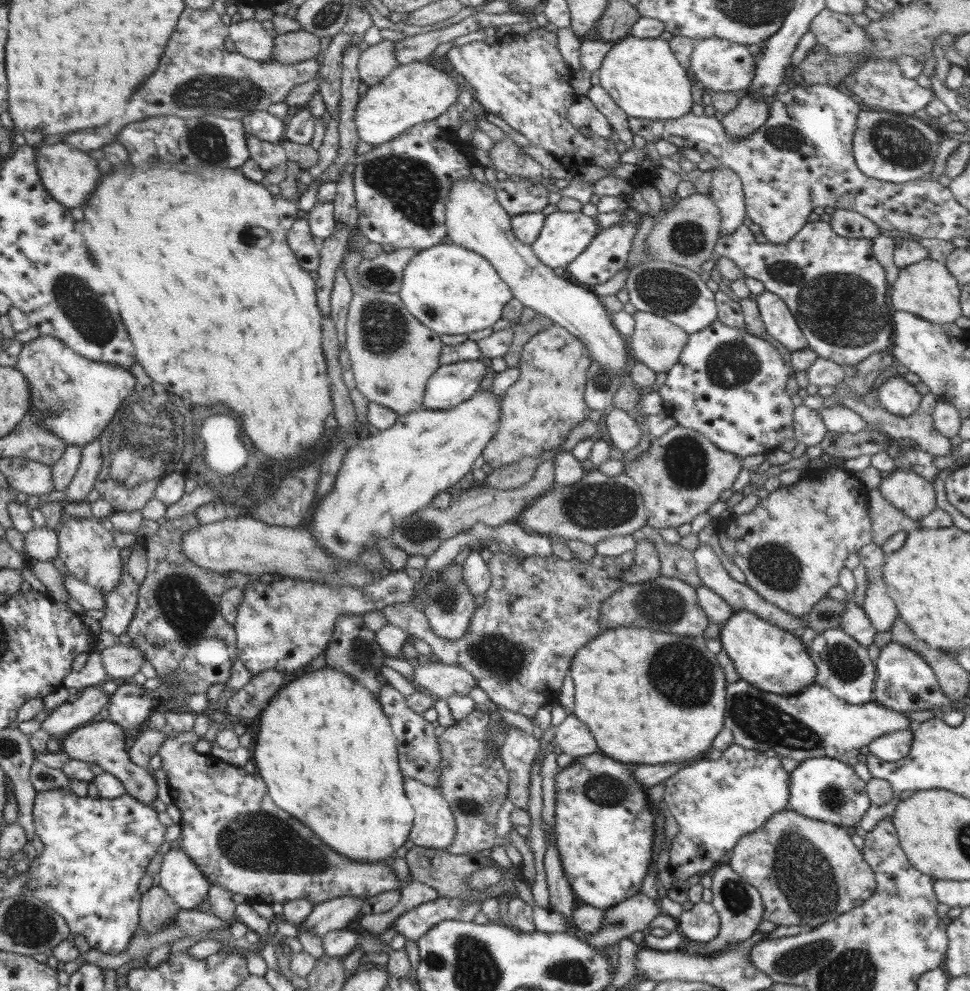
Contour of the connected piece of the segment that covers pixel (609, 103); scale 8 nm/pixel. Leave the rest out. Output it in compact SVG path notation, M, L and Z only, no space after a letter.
M592 85L588 89L587 97L596 110L607 119L613 132L618 134L619 139L626 144L627 150L634 148L633 134L628 130L628 116L612 101L606 90L600 85Z

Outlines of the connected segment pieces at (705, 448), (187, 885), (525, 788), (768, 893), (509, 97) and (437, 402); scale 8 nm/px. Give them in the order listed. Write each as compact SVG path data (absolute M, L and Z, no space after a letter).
M678 424L660 438L653 437L646 452L637 454L634 461L624 462L623 466L623 474L632 479L641 491L641 498L647 511L647 525L657 530L677 528L691 523L700 513L706 513L710 506L719 500L722 492L732 489L740 470L743 470L742 458L717 448L703 434Z
M183 849L164 853L160 871L160 886L183 909L194 909L209 893L211 883Z
M510 725L507 737L498 750L508 771L507 798L518 809L526 809L530 803L530 768L540 750L540 741L520 728Z
M787 807L774 813L762 828L742 836L732 848L729 865L740 878L758 889L764 905L762 918L778 926L821 926L862 905L874 894L877 886L870 865L864 860L862 851L852 843L845 827L810 820Z
M540 27L526 36L510 33L490 45L482 41L454 46L445 55L455 72L472 84L476 101L487 113L498 116L524 134L530 145L547 150L570 175L584 165L606 169L620 165L620 153L610 138L602 138L596 133L584 135L566 119L575 102L575 90L570 86L574 70L563 61L557 49L556 30L552 27Z
M480 359L440 365L426 383L422 406L428 410L458 406L476 394L484 376L486 364Z

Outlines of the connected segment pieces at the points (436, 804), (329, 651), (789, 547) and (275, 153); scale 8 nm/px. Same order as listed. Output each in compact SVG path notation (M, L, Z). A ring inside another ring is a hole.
M403 776L403 780L406 796L415 812L409 839L418 846L447 850L456 835L456 822L448 801L439 787L408 776Z
M350 614L338 616L332 631L331 639L326 649L326 665L332 670L344 672L352 680L356 680L362 688L370 690L370 694L379 700L378 694L384 684L389 684L383 675L380 675L380 668L384 668L384 658L389 656L382 652L380 643L376 641L375 632L364 625L363 618Z
M827 466L820 476L808 476L804 480L800 480L791 486L781 486L776 492L772 492L758 501L758 505L753 508L751 512L735 517L728 522L728 526L718 534L720 538L720 546L726 555L728 555L734 564L744 572L746 576L746 585L754 590L761 598L771 602L772 604L782 607L782 610L792 613L799 617L808 616L812 611L814 605L823 600L828 595L828 591L835 586L838 586L840 570L845 567L845 562L850 554L857 554L857 552L870 541L872 541L871 519L868 513L867 490L859 479L856 478L855 473L849 472L845 469L837 469Z
M246 133L246 146L250 152L250 159L254 160L263 172L262 186L278 185L287 180L287 162L289 160L280 142L266 142Z

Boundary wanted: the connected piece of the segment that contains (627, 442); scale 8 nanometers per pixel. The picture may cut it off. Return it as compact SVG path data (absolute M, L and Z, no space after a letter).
M618 408L606 411L601 424L605 424L604 429L608 430L608 436L614 444L613 448L622 453L636 449L644 432L632 415Z

